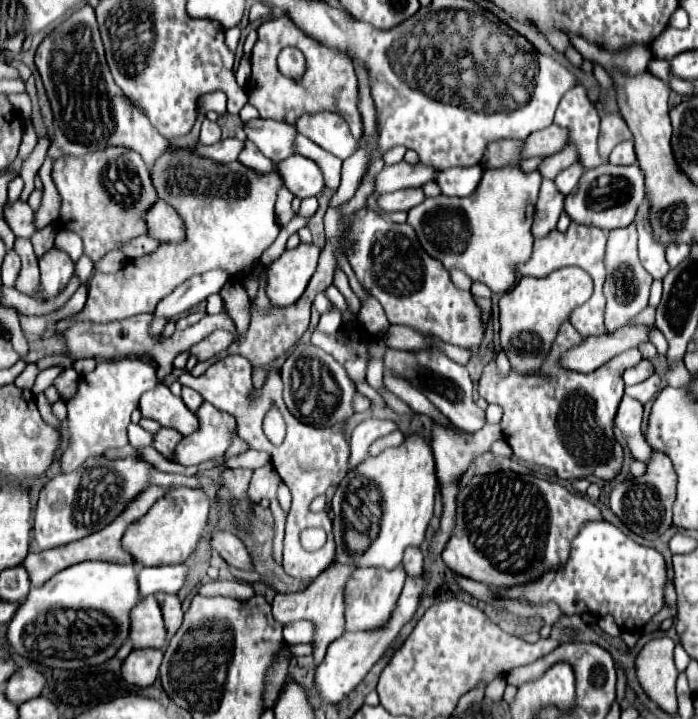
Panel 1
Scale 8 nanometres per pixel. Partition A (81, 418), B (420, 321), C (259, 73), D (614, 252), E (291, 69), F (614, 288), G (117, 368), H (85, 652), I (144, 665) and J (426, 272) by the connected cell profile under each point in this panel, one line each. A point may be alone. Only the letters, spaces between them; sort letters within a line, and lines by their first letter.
A G
B J
C
D F
E
H
I

